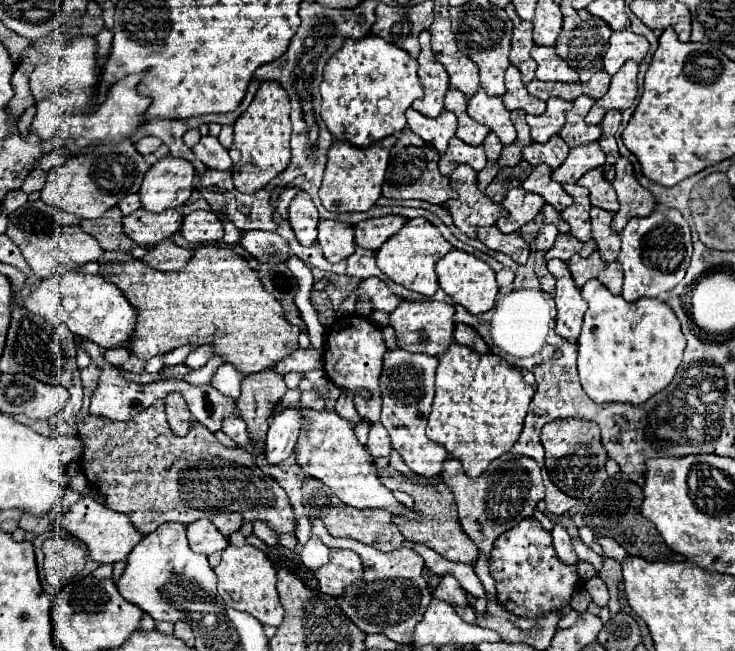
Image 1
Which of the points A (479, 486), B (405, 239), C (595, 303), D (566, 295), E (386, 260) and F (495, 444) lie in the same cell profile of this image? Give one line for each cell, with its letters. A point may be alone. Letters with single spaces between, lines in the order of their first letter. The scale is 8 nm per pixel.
A
B E
C
D
F

